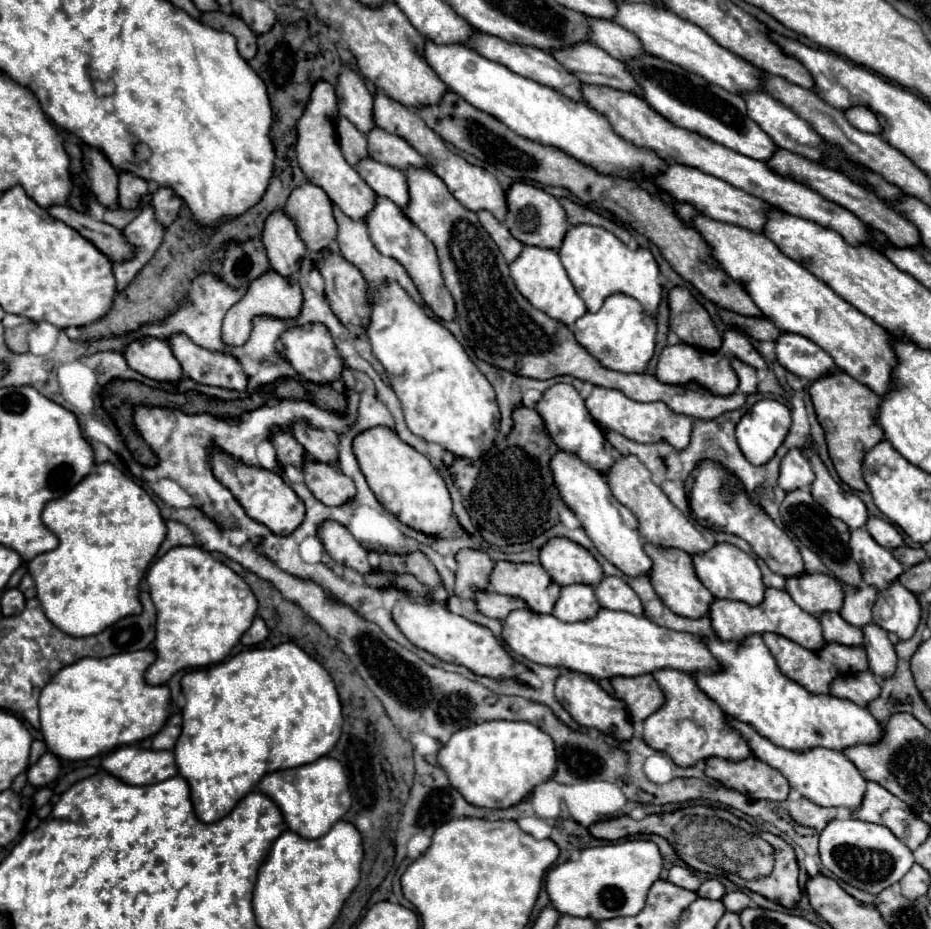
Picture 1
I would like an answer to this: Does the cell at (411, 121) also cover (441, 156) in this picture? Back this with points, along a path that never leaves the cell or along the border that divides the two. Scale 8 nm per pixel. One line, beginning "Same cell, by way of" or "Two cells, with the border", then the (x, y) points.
Same cell, by way of (425, 142)

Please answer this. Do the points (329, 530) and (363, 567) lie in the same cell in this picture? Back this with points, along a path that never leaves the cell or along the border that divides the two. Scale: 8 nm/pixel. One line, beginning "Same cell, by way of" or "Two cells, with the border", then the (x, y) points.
Same cell, by way of (339, 549), (351, 558), (361, 566)

